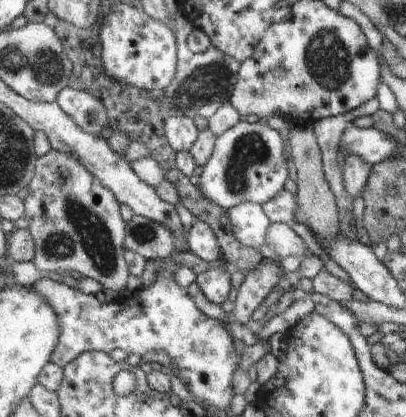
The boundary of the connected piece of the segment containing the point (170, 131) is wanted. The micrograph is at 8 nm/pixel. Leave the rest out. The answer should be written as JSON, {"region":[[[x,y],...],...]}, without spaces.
{"region":[[[170,114],[163,120],[165,136],[170,147],[176,152],[190,151],[198,130],[192,119],[184,114]]]}

